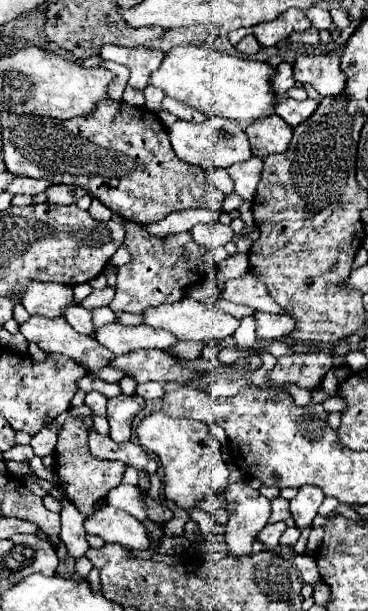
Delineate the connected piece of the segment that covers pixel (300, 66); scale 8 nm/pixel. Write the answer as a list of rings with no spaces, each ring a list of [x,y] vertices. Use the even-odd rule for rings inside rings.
[[[337,44],[333,50],[325,54],[297,54],[293,62],[295,80],[299,84],[309,82],[321,96],[335,98],[343,92],[347,76],[339,68],[339,54],[345,44]]]

